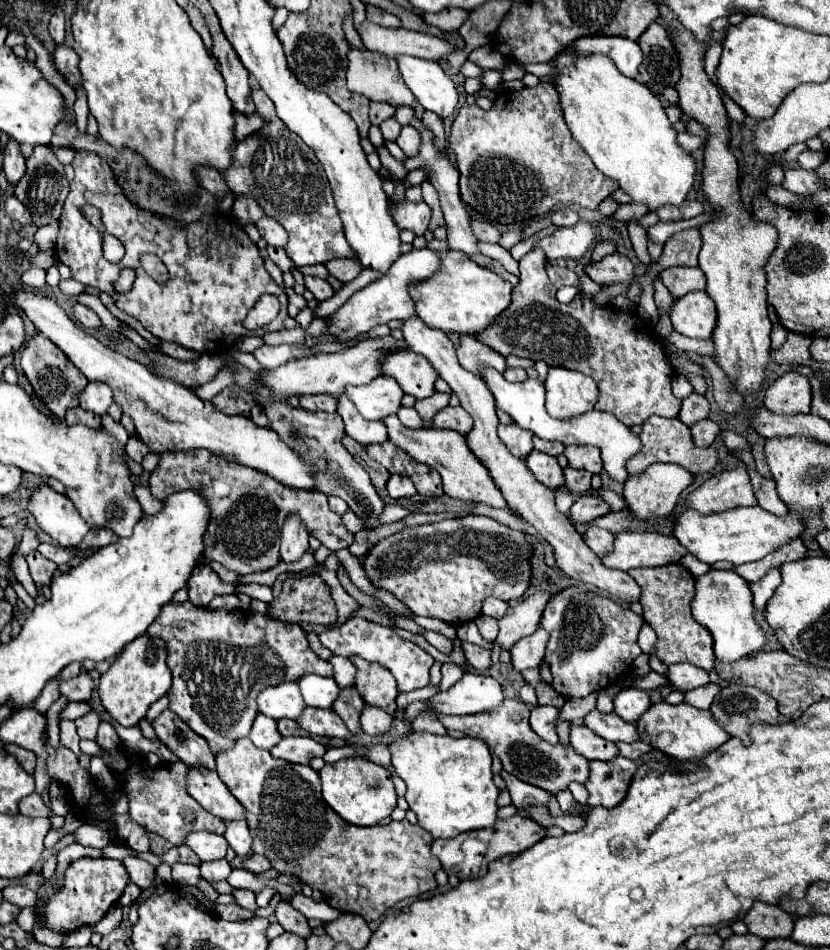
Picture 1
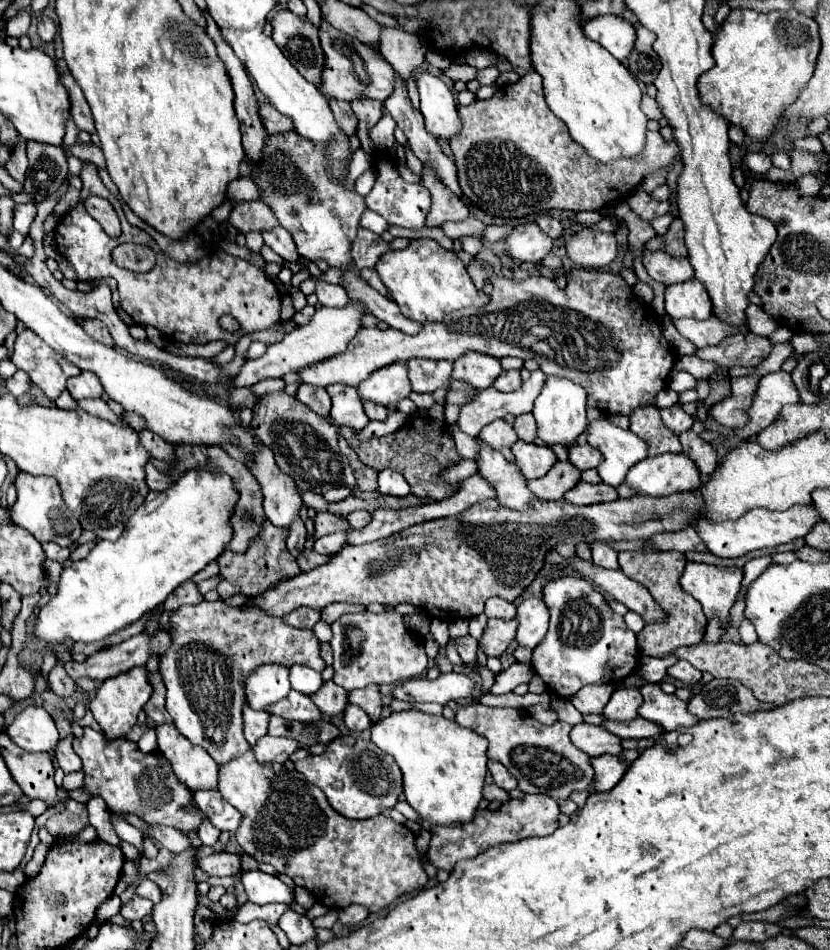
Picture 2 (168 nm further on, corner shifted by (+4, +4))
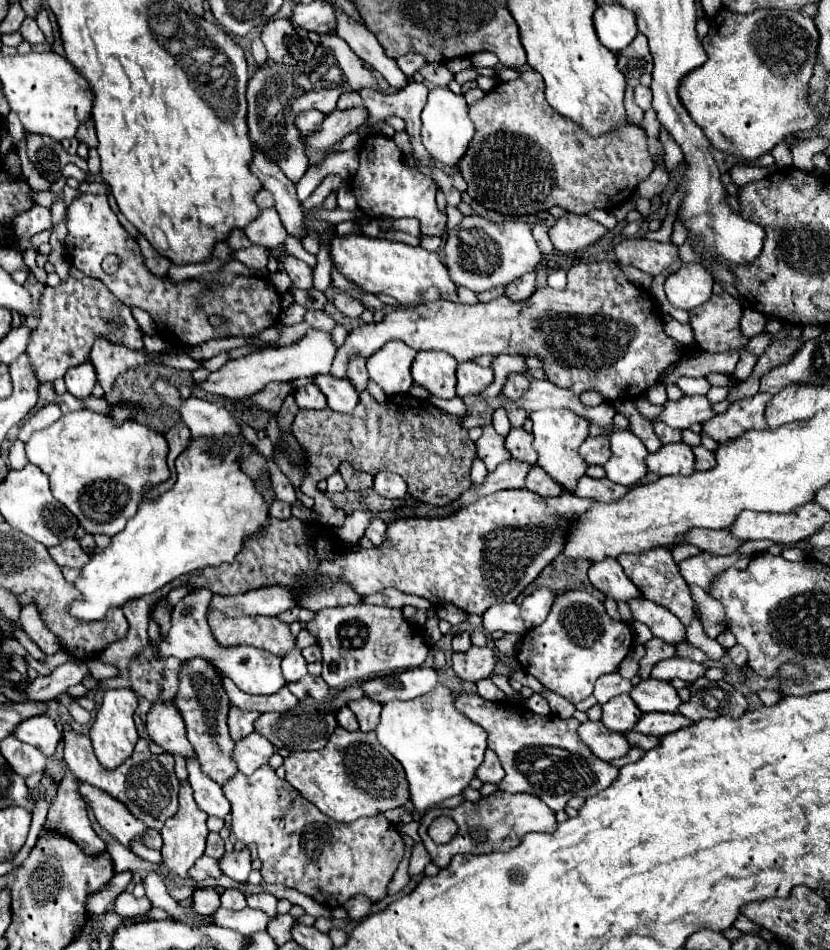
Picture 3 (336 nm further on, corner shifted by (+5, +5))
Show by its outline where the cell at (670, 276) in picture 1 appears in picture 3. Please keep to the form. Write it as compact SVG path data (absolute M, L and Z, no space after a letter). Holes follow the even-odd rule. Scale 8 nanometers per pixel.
M624 239L614 247L614 253L620 263L632 265L652 277L662 275L680 261L676 245L646 239Z

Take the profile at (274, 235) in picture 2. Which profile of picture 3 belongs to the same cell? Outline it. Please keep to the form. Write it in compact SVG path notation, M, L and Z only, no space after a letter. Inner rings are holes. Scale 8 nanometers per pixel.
M282 245L274 247L270 253L274 253L276 257L280 257L284 271L294 281L294 287L298 287L298 289L310 289L312 287L312 269L306 263L298 261L292 255L282 255Z

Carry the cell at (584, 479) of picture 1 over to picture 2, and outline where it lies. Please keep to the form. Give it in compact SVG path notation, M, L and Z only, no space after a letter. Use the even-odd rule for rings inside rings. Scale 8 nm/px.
M557 462L543 478L527 480L529 490L541 500L559 500L581 480L581 470L571 462Z

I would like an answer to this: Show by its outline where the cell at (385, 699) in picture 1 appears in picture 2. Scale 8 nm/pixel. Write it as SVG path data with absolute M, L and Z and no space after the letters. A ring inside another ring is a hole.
M367 686L363 690L353 690L349 692L349 704L357 704L359 708L363 708L367 712L367 716L371 718L371 722L379 722L381 720L381 696L377 686Z

